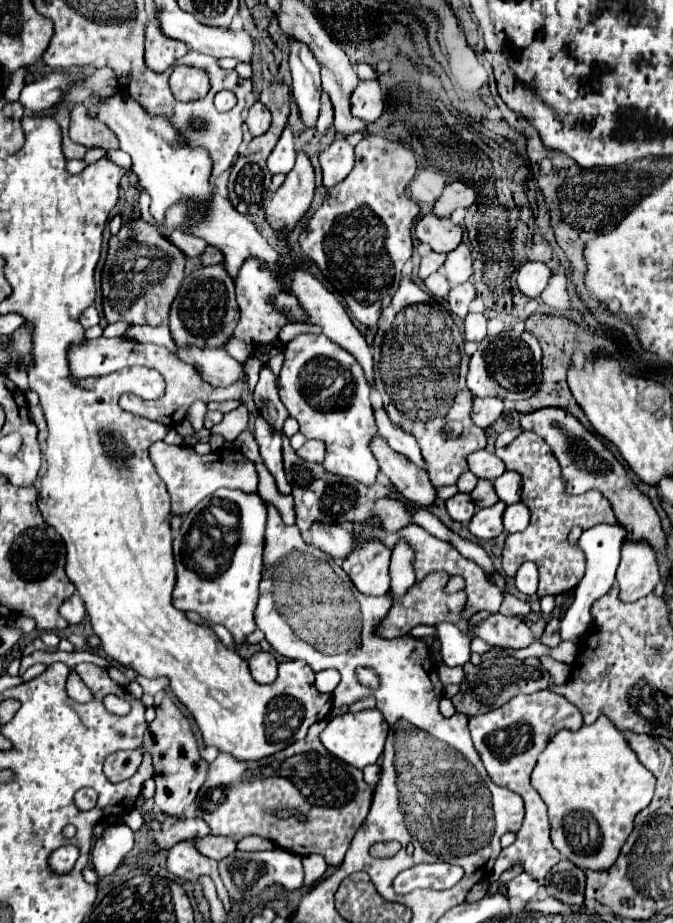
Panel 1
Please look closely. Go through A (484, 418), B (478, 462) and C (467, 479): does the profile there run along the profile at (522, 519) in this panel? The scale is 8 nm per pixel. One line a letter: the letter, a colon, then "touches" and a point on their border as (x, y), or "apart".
A: apart
B: apart
C: apart

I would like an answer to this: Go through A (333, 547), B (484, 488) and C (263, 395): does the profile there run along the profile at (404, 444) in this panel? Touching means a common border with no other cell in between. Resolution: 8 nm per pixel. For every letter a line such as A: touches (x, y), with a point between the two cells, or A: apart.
A: apart
B: apart
C: apart

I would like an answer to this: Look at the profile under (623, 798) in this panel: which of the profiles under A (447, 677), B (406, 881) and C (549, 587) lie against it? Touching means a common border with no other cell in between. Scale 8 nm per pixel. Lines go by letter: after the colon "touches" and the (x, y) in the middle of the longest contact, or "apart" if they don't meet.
A: apart
B: apart
C: apart

